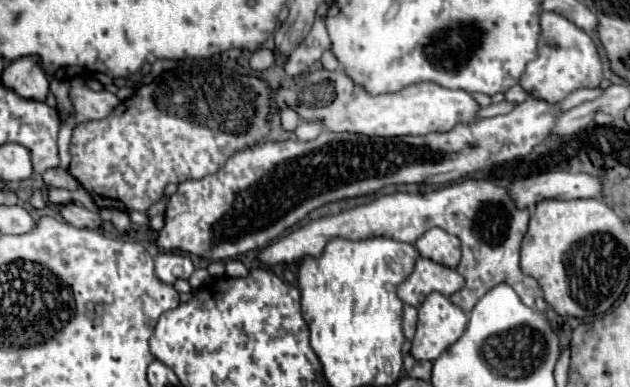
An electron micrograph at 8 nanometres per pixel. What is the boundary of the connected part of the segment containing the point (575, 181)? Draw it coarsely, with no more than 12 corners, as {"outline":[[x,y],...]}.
{"outline":[[543,172],[515,182],[511,198],[531,208],[545,198],[601,196],[591,174]]}

